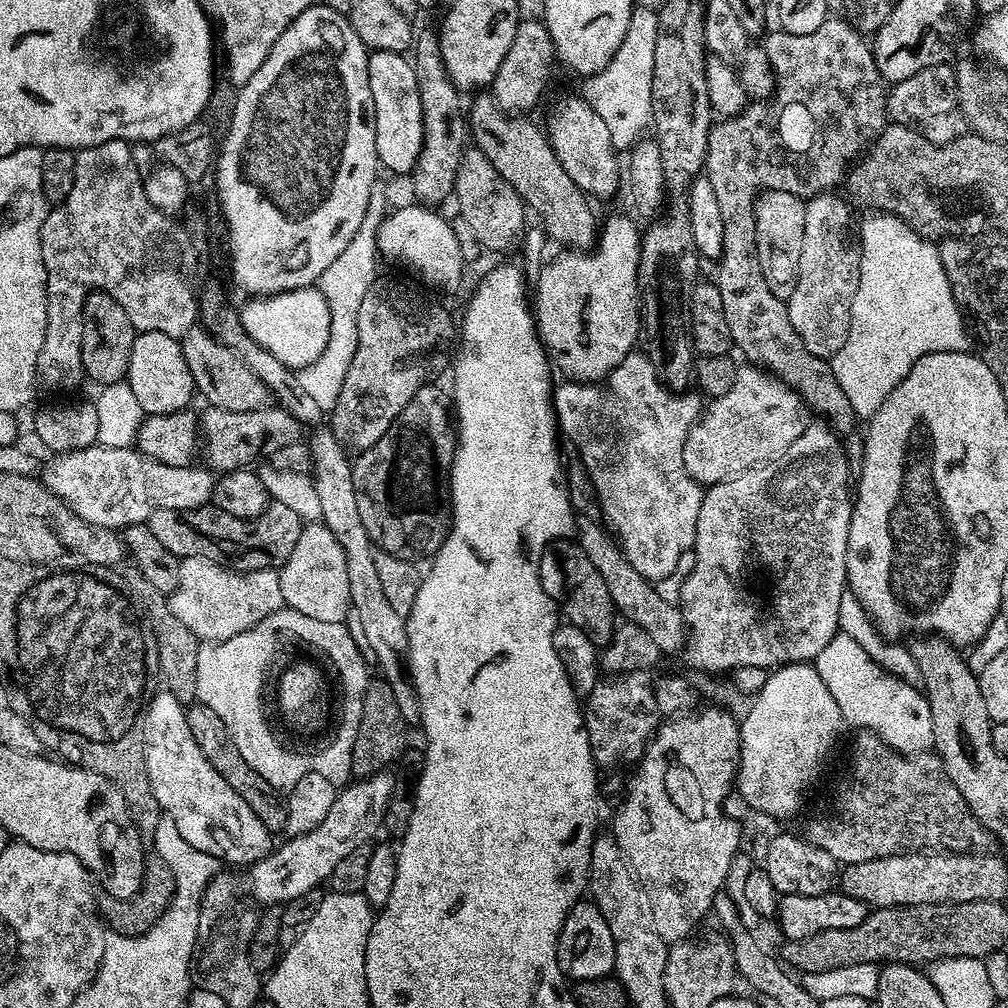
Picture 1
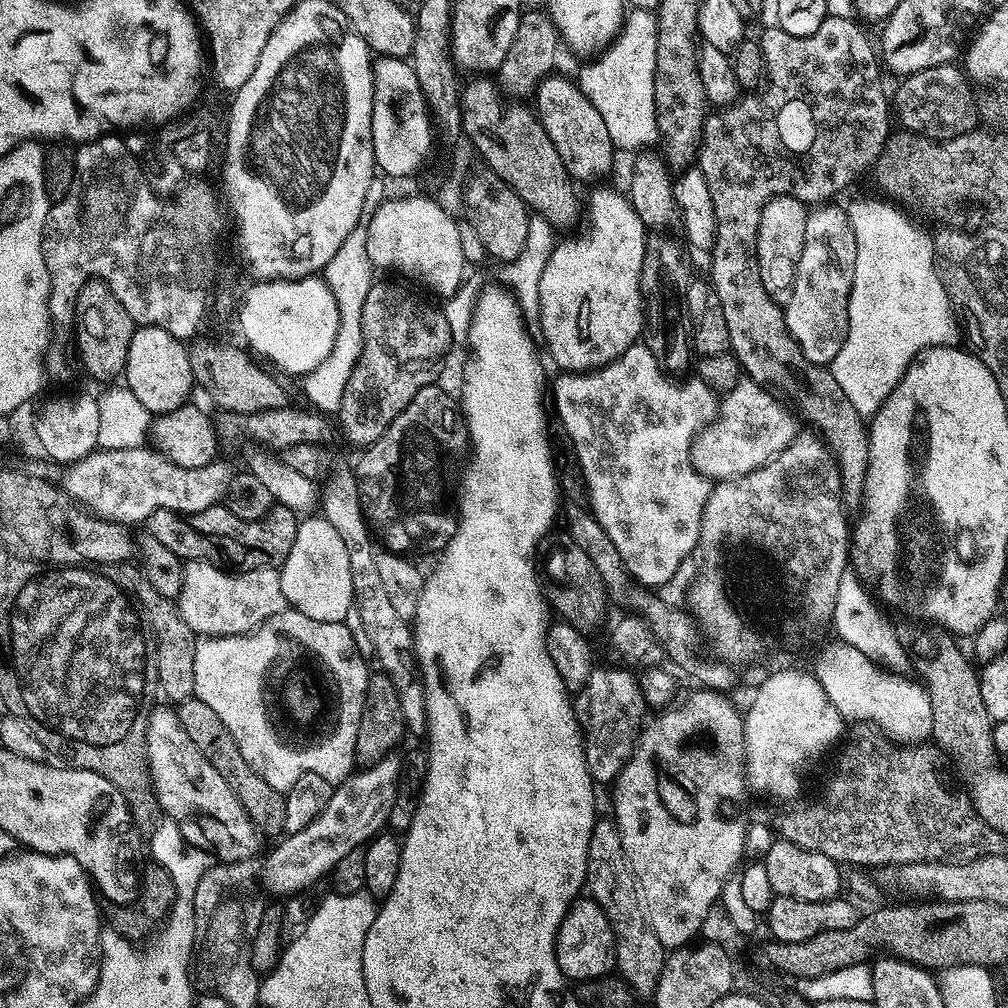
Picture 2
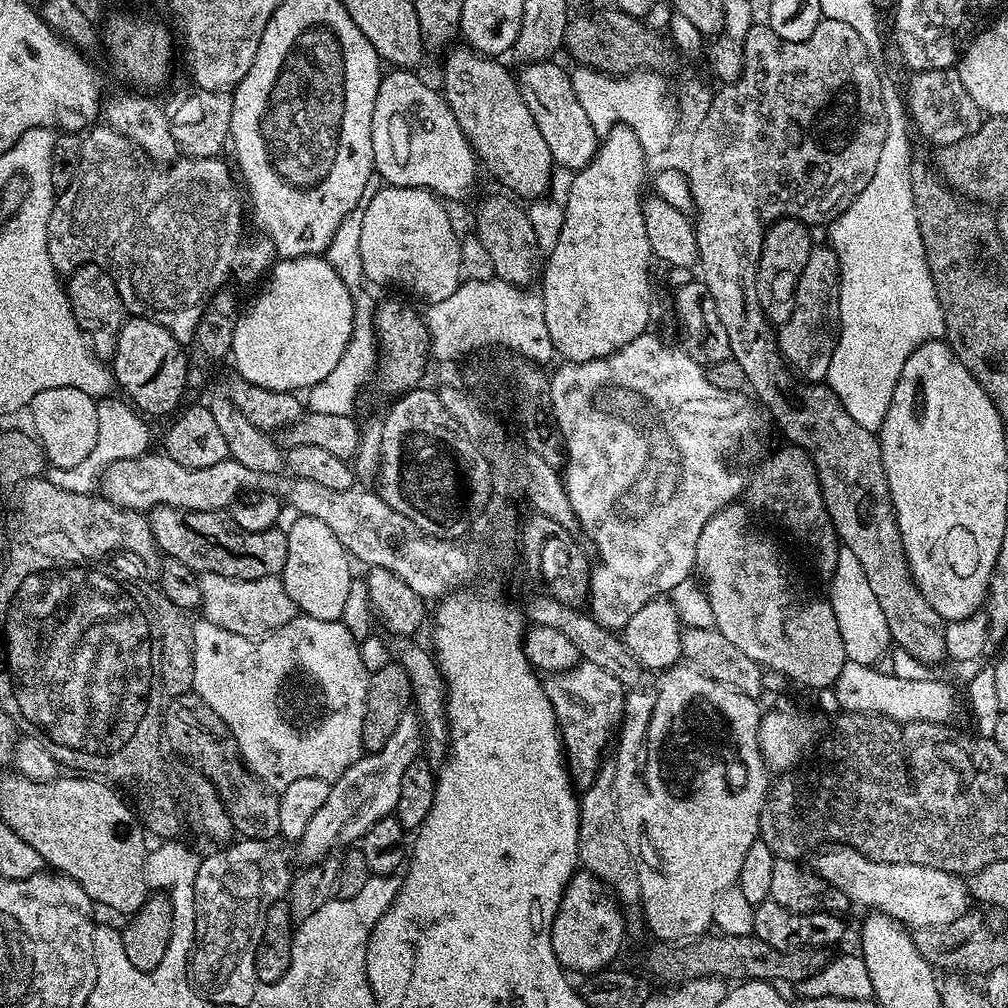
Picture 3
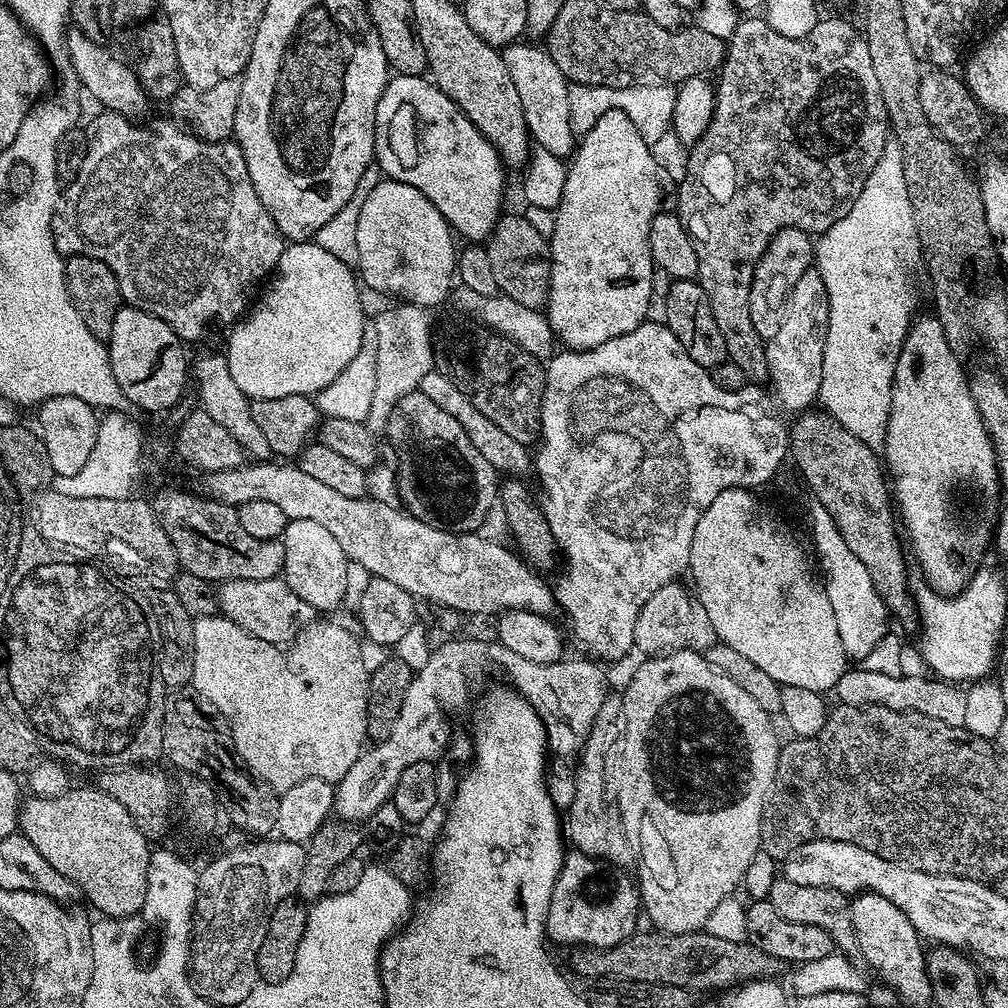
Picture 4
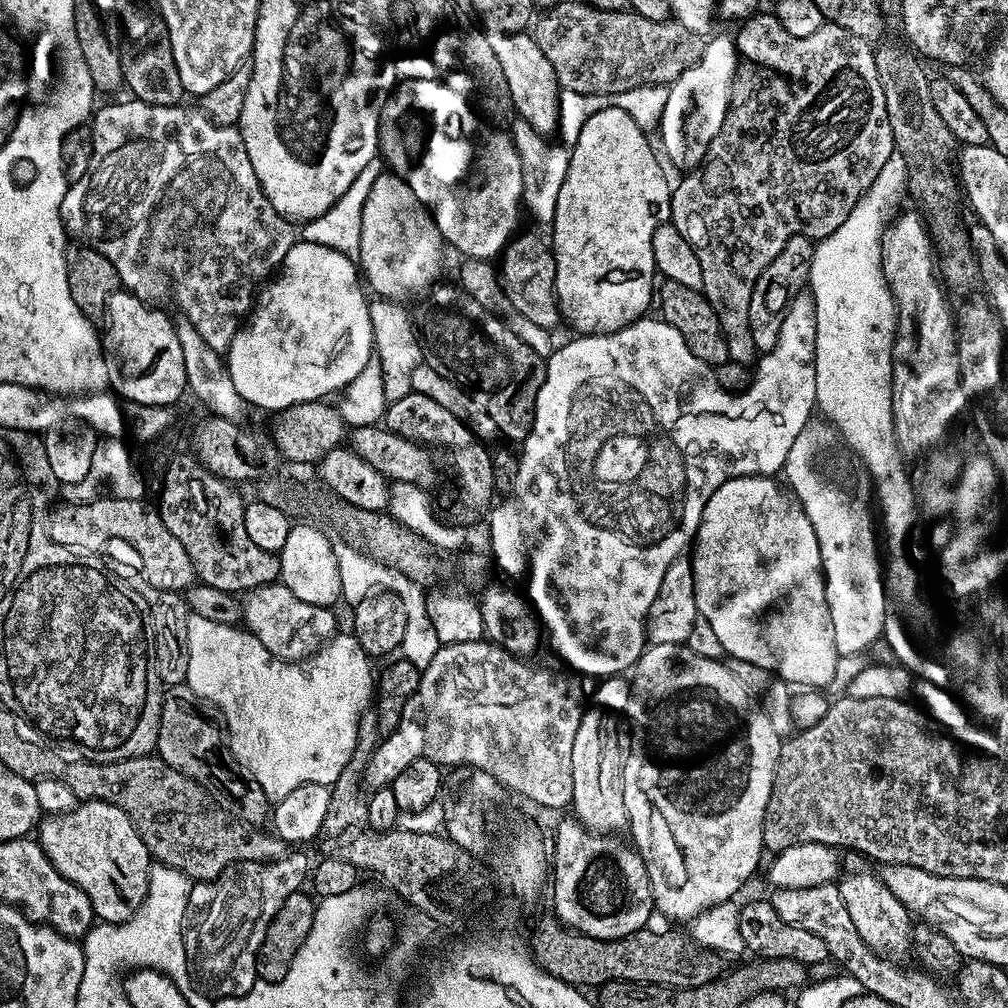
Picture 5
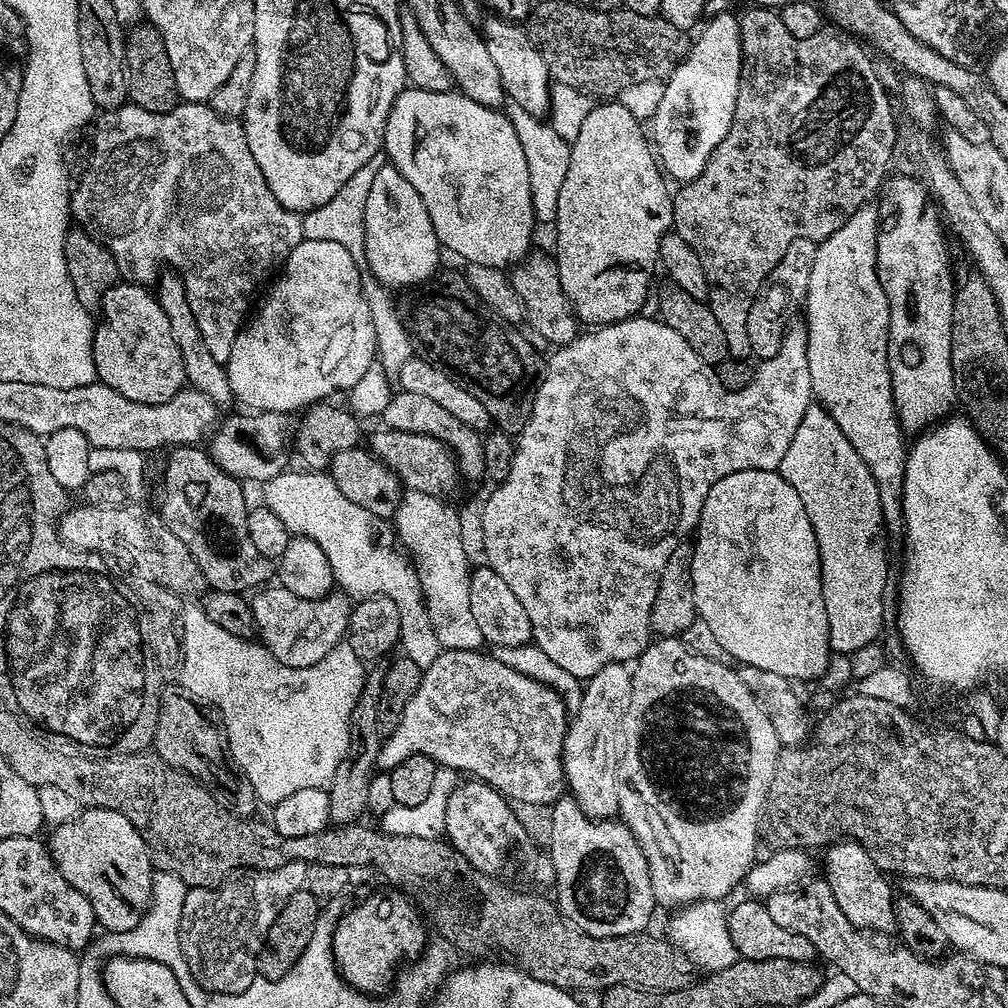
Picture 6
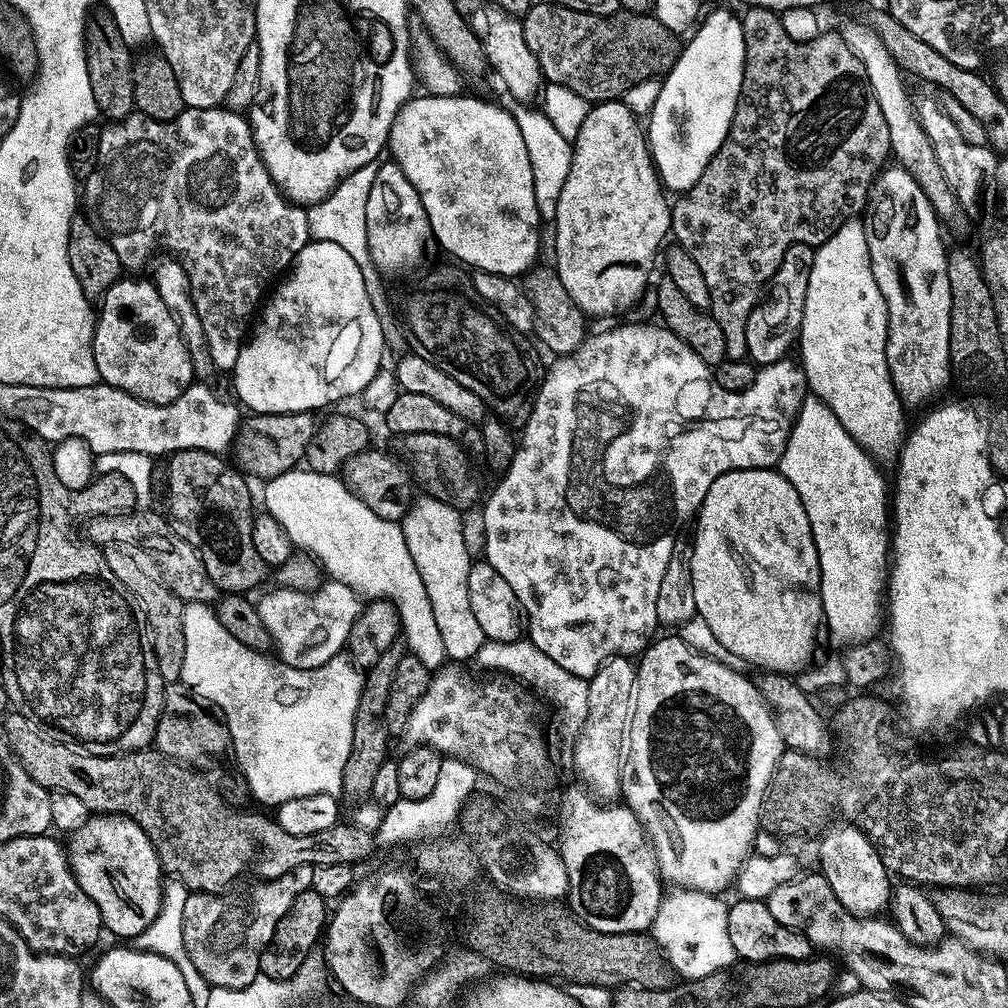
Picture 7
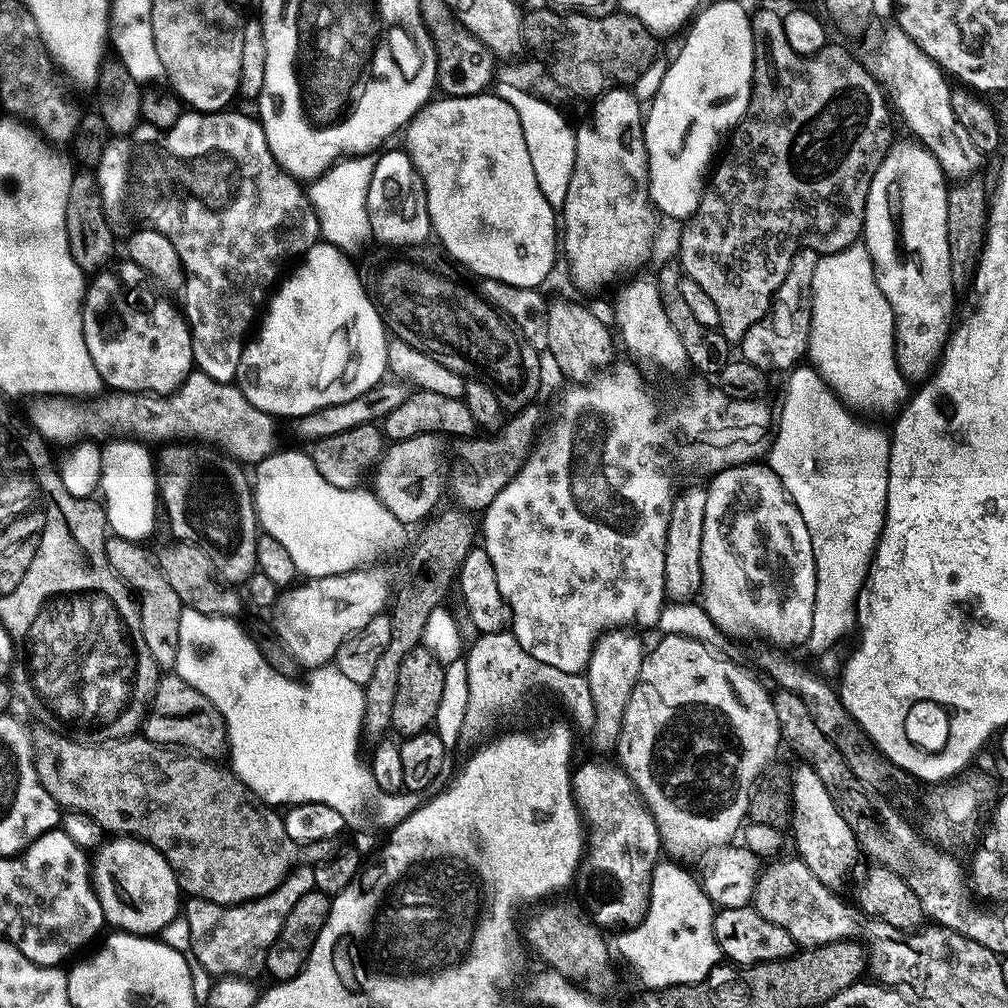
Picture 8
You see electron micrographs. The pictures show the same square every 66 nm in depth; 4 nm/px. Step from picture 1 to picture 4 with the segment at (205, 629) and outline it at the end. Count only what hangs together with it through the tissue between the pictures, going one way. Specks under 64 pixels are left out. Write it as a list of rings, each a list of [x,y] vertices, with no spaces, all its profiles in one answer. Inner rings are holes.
[[[283,578],[275,580],[226,580],[219,585],[220,612],[242,630],[270,642],[287,646],[303,628],[317,619],[318,612],[302,600]]]

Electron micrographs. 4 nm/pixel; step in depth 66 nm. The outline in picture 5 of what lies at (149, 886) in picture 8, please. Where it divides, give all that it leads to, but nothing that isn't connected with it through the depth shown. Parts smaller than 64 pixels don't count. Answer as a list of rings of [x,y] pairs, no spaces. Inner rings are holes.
[[[85,800],[77,803],[76,808],[69,812],[45,815],[39,821],[39,832],[38,843],[40,849],[46,854],[46,858],[66,879],[74,882],[74,886],[78,886],[84,892],[90,892],[90,898],[94,898],[92,906],[98,906],[98,892],[94,888],[98,886],[100,878],[104,876],[148,876],[150,871],[148,847],[142,842],[138,830],[134,830],[128,815],[110,802]]]

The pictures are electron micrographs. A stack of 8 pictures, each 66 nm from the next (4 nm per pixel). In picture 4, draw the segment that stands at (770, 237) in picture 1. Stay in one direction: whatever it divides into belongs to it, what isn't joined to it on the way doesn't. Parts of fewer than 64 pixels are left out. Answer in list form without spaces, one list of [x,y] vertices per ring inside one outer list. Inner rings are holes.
[[[797,226],[780,230],[766,246],[754,270],[750,286],[750,322],[765,341],[778,334],[778,329],[782,327],[788,295],[794,290],[794,282],[798,282],[798,278],[802,278],[802,274],[806,274],[806,270],[814,264],[813,237],[802,229],[803,227]]]

